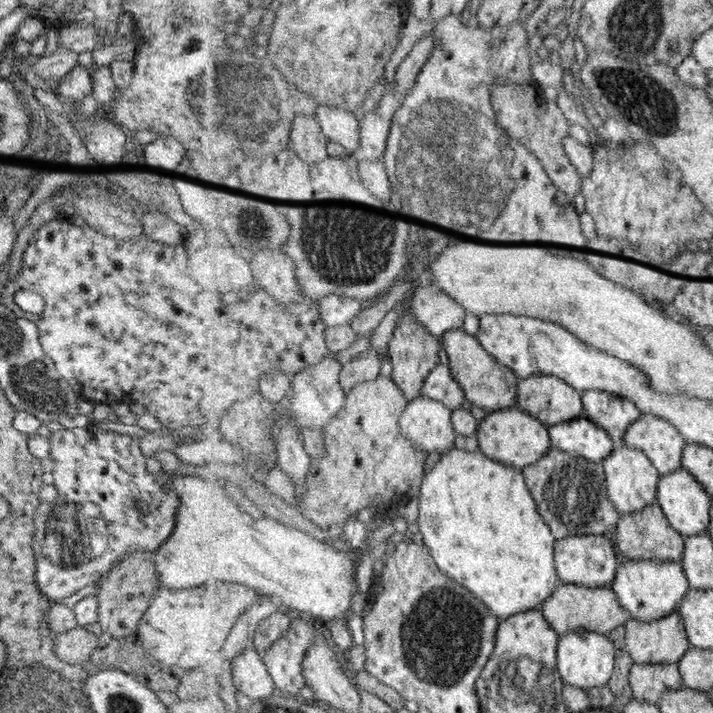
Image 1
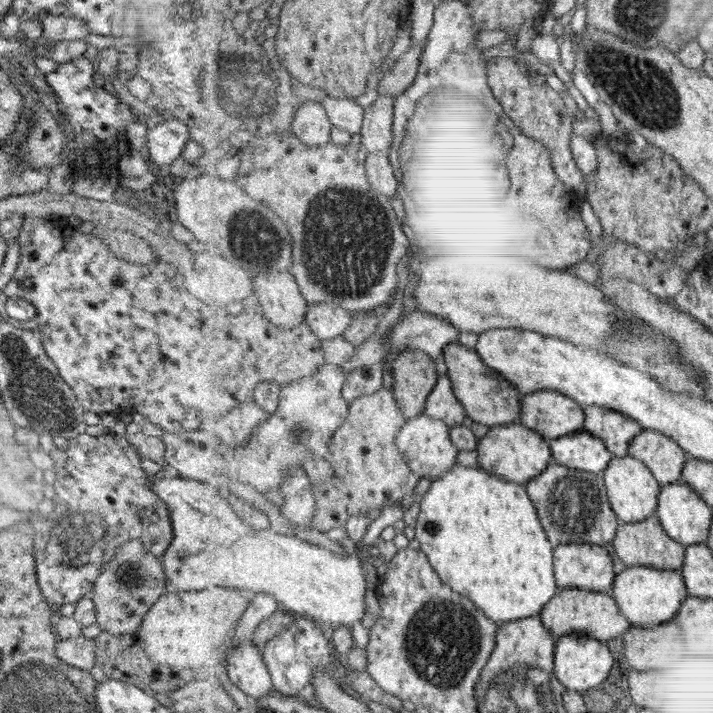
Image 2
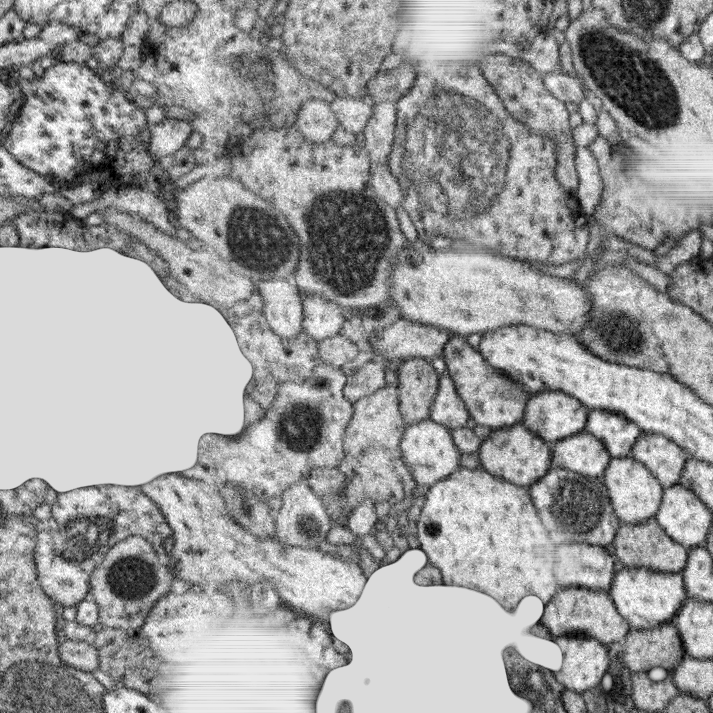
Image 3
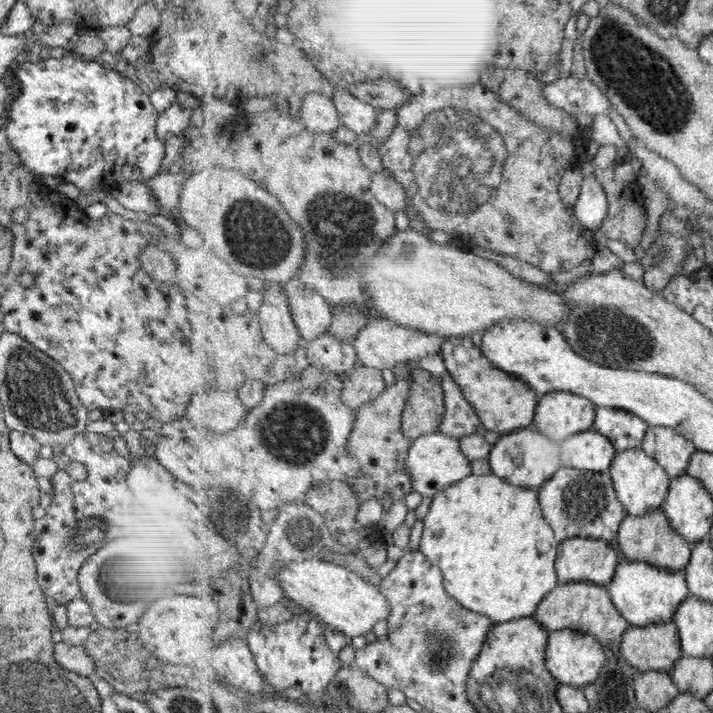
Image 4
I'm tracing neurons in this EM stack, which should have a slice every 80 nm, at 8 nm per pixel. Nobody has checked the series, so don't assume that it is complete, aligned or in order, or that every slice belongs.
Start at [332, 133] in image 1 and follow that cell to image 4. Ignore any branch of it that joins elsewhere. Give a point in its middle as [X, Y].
[356, 115]

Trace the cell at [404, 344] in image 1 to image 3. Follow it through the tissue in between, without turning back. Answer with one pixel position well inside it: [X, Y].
[419, 382]

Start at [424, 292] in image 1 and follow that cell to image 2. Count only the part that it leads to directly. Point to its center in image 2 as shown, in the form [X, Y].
[420, 331]

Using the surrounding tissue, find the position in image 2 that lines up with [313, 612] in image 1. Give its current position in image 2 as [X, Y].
[313, 615]

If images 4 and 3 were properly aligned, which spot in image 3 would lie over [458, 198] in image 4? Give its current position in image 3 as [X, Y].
[462, 195]

